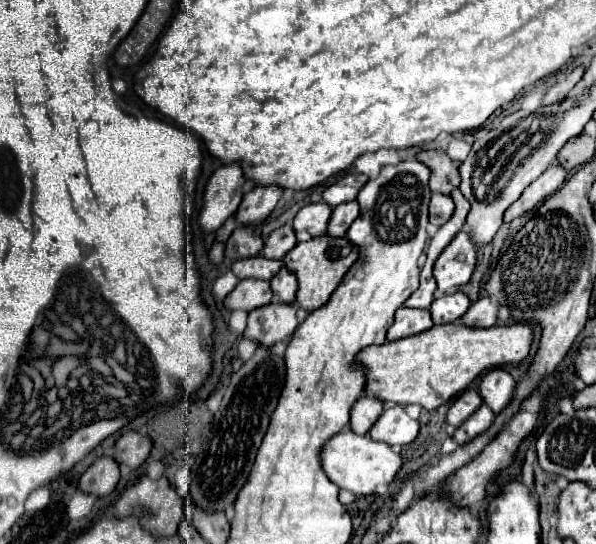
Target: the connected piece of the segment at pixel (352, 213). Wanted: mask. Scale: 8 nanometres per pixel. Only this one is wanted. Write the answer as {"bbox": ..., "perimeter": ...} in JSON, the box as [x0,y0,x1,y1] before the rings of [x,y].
{"bbox":[327,201,359,237],"perimeter":[[[349,201],[349,203],[343,203],[343,205],[335,207],[333,217],[331,217],[331,227],[327,229],[327,235],[345,237],[347,229],[351,227],[351,223],[357,217],[359,217],[359,203],[357,201]]]}

